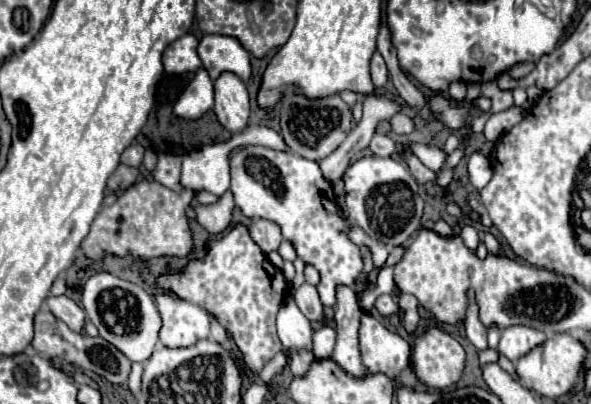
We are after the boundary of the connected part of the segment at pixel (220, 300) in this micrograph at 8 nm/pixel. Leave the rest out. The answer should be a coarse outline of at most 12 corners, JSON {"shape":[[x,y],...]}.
{"shape":[[245,225],[159,285],[207,309],[249,369],[285,351],[287,283]]}

